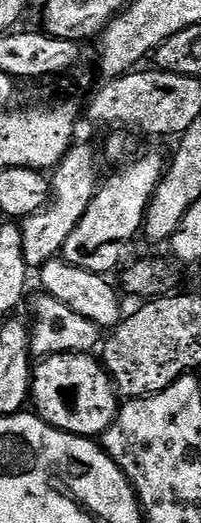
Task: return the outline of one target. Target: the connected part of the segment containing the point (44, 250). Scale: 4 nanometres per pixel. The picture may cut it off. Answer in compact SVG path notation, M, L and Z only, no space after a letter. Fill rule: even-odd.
M81 142L74 143L64 158L69 164L69 176L53 176L51 180L51 199L40 212L32 212L20 221L21 237L25 240L25 265L31 270L39 270L47 262L60 257L67 238L71 238L71 230L79 226L79 222L87 214L87 206L91 206L97 194L97 156Z

